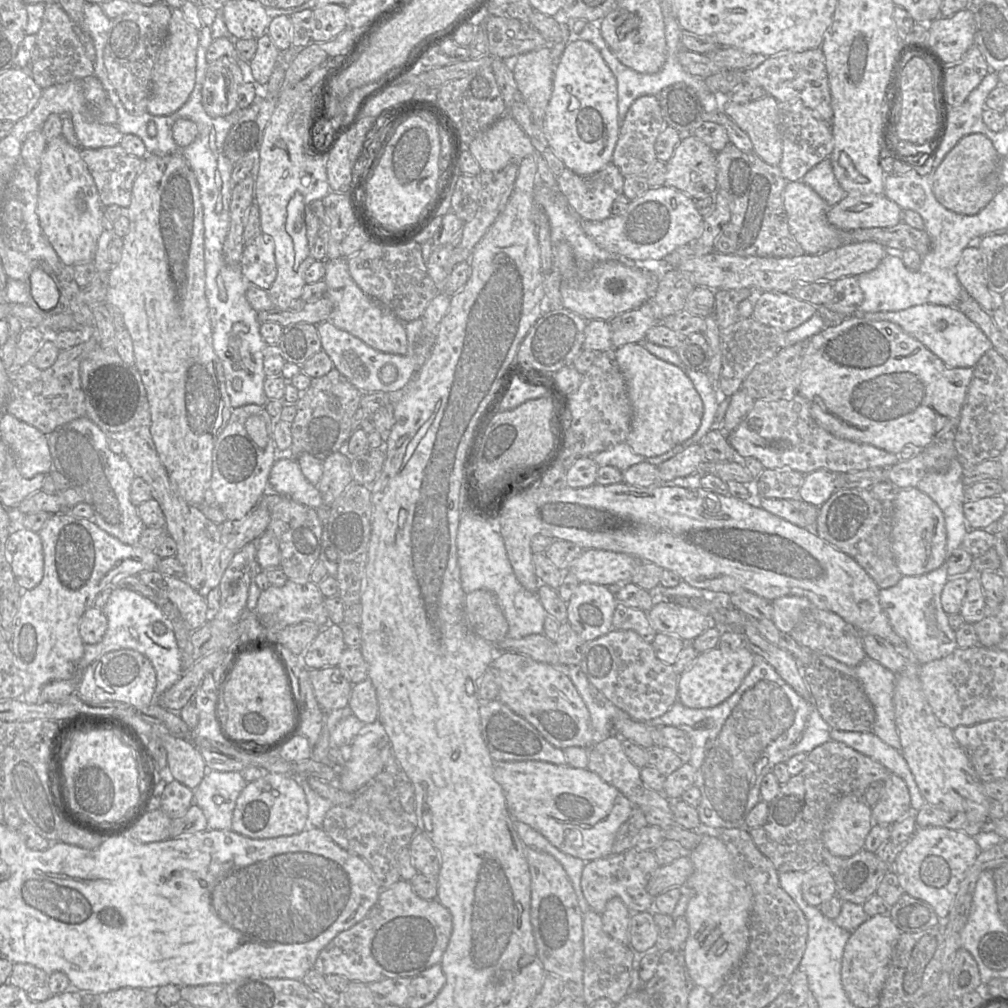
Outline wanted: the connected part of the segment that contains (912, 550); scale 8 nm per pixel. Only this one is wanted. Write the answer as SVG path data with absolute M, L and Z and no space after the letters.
M917 487L900 489L892 503L891 549L902 576L918 576L939 568L946 554L946 527L939 506Z

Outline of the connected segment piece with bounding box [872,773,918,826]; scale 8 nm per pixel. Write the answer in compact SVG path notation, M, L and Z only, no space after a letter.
M890 773L884 781L884 787L878 802L872 807L874 824L891 826L905 816L914 815L917 810L911 808L911 799L905 781Z

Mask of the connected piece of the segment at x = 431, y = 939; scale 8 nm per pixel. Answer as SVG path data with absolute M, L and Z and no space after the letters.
M400 879L397 883L390 886L387 889L381 889L378 900L371 908L369 913L357 924L339 933L328 945L326 945L319 953L316 962L314 964L314 970L323 976L327 975L341 975L346 978L349 982L361 982L364 984L370 984L373 982L380 981L386 978L404 978L414 977L422 971L430 968L435 964L439 964L442 960L442 956L447 948L450 936L452 933L452 916L447 908L445 908L437 899L435 900L424 900L420 898L412 888L410 882Z

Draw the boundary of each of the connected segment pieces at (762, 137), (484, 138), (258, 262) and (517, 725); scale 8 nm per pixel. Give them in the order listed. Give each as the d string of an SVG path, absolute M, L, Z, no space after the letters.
M765 95L746 104L729 99L722 103L722 112L748 135L758 157L772 166L779 165L782 143L778 130L778 102L774 97Z
M506 113L477 136L468 151L482 171L498 172L510 164L519 164L535 149L523 129Z
M261 232L252 242L245 244L240 268L251 285L268 290L277 275L273 238Z
M499 699L483 702L479 712L482 737L494 762L540 760L553 764L566 764L563 749L552 745L530 722Z

